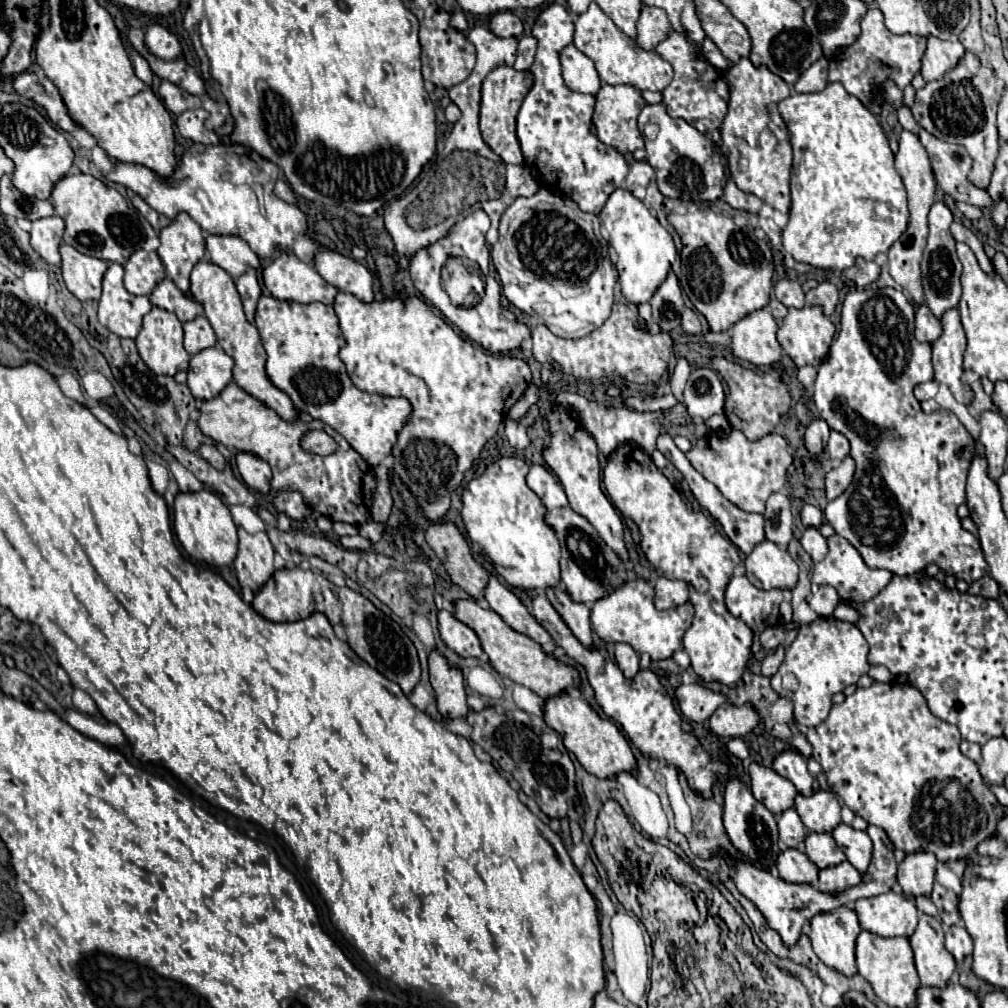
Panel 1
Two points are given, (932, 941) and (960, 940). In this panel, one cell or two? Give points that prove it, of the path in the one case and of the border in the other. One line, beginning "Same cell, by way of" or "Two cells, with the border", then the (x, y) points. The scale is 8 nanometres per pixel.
Two cells, with the border (943, 929), (945, 935), (945, 948), (955, 957), (955, 960), (957, 962)

